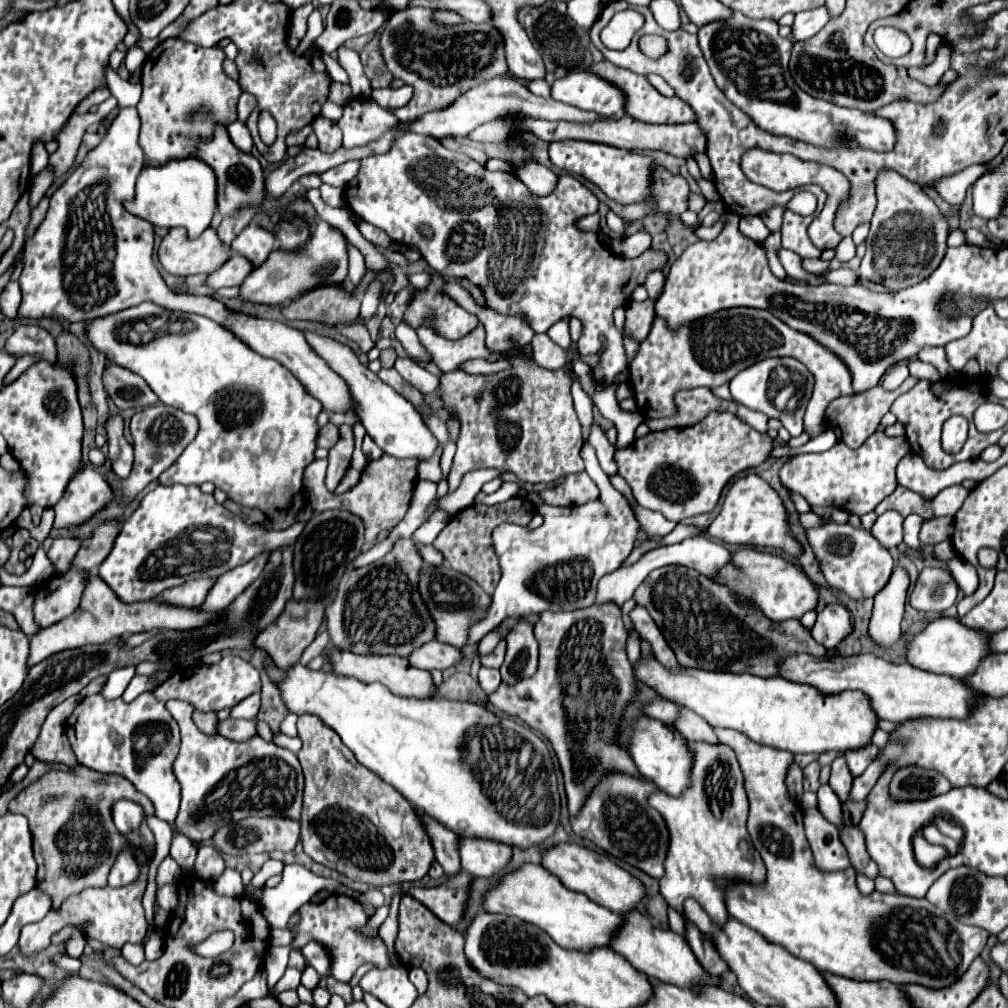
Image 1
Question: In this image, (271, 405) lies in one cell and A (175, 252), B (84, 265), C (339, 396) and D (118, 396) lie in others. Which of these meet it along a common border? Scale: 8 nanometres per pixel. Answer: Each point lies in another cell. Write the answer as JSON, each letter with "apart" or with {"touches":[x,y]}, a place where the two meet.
{"A":"apart","B":{"touches":[157,305]},"C":{"touches":[277,361]},"D":{"touches":[137,375]}}

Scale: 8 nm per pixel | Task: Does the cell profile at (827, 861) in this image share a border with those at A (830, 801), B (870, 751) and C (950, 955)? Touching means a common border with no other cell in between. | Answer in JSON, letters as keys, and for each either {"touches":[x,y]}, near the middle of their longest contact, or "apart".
{"A":{"touches":[826,819]},"B":"apart","C":{"touches":[811,849]}}

